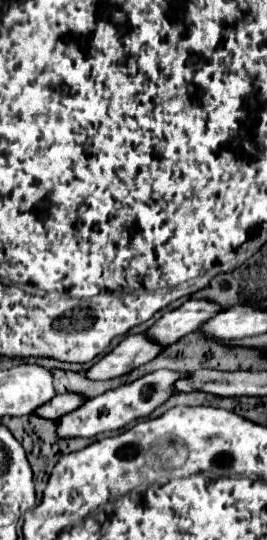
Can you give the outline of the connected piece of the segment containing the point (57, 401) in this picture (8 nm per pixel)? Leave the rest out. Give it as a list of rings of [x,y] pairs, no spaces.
[[[57,394],[57,396],[53,396],[47,404],[39,406],[39,408],[35,410],[35,414],[37,414],[37,416],[43,416],[43,418],[47,418],[47,420],[57,420],[57,418],[61,418],[63,414],[67,414],[67,412],[79,408],[83,402],[85,402],[85,398],[83,398],[83,396],[77,396],[77,394]]]

